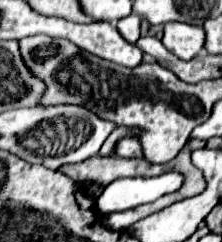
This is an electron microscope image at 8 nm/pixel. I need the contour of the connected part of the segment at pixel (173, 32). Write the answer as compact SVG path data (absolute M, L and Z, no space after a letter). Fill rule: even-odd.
M168 22L164 26L162 44L166 46L166 50L176 54L178 58L190 60L204 46L204 28L184 24L184 22Z

